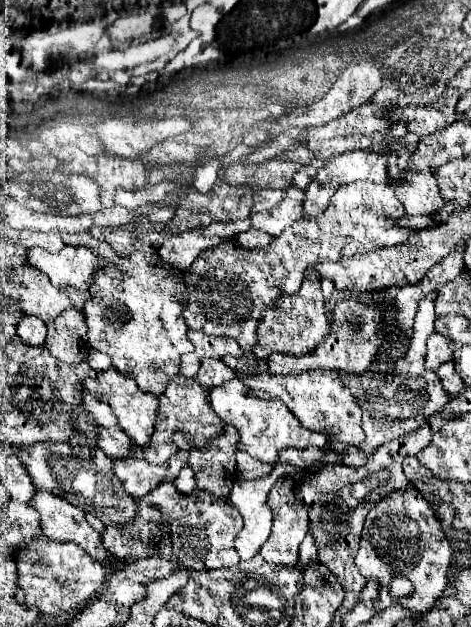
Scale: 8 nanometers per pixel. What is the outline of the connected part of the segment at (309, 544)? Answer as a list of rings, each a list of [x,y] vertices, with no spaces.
[[[307,529],[307,537],[305,537],[305,541],[301,543],[301,547],[299,547],[299,569],[303,571],[303,565],[305,563],[309,563],[309,561],[317,561],[317,551],[315,551],[315,539],[313,539],[313,535],[311,535],[311,529]]]

